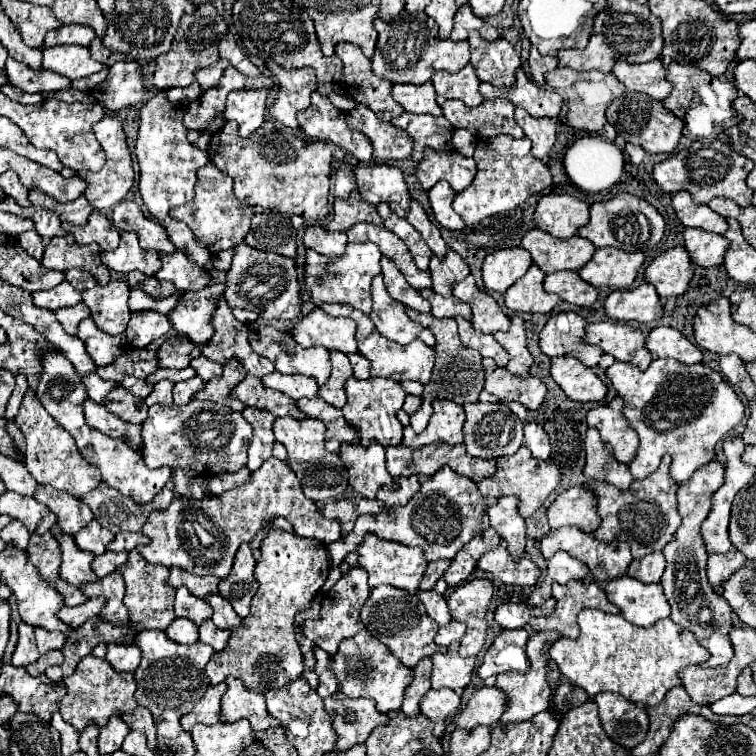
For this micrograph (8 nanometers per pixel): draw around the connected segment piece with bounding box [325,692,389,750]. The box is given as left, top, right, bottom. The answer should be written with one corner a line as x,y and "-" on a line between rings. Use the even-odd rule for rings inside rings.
343,692
331,694
325,700
325,710
337,732
335,750
349,750
353,744
365,742
375,726
389,722
387,714
377,712
369,698
349,698

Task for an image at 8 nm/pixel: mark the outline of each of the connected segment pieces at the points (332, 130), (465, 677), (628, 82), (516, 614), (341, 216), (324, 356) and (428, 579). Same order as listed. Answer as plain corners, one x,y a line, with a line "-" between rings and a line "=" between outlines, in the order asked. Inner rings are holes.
313,92
309,108
297,114
297,122
307,136
333,142
335,146
351,152
361,162
371,160
373,148
369,138
361,132
349,130
345,124
345,114
337,110
329,102
329,98
323,98
319,92
=
453,642
447,646
445,652
437,652
433,660
431,670
431,688
451,688
451,690
463,690
475,670
475,658
463,658
459,656
459,642
=
659,58
647,64
629,64
625,60
617,60
613,74
625,84
627,90
645,92
655,100
663,100
671,92
671,84
665,80
665,68
=
501,604
495,610
495,620
501,624
501,628
523,628
523,604
=
357,190
351,192
351,200
335,200
333,204
333,216
327,226
327,230
339,230
345,232
357,222
371,222
371,224
383,224
383,220
377,214
377,208
361,198
=
251,324
249,326
249,344
259,356
271,360
275,364
277,372
283,372
283,374
309,374
319,384
327,382
327,378
331,374
329,350
325,350
325,348
309,348
309,350
301,348
291,334
279,332
277,328
273,328
269,324
=
435,560
427,566
423,578
421,578
421,584
419,584
419,590
431,590
433,584
443,576
443,572
447,570
449,562
443,562
443,560

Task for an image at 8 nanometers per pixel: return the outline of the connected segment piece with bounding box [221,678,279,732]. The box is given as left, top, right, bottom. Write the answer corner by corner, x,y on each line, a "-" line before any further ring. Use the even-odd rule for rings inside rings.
227,678
225,684
227,692
221,698
221,722
237,722
247,718
255,732
279,724
279,720
267,712
263,694
247,690
247,686
243,686
237,678

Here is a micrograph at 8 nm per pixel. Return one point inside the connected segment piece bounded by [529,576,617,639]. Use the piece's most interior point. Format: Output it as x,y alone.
572,597

